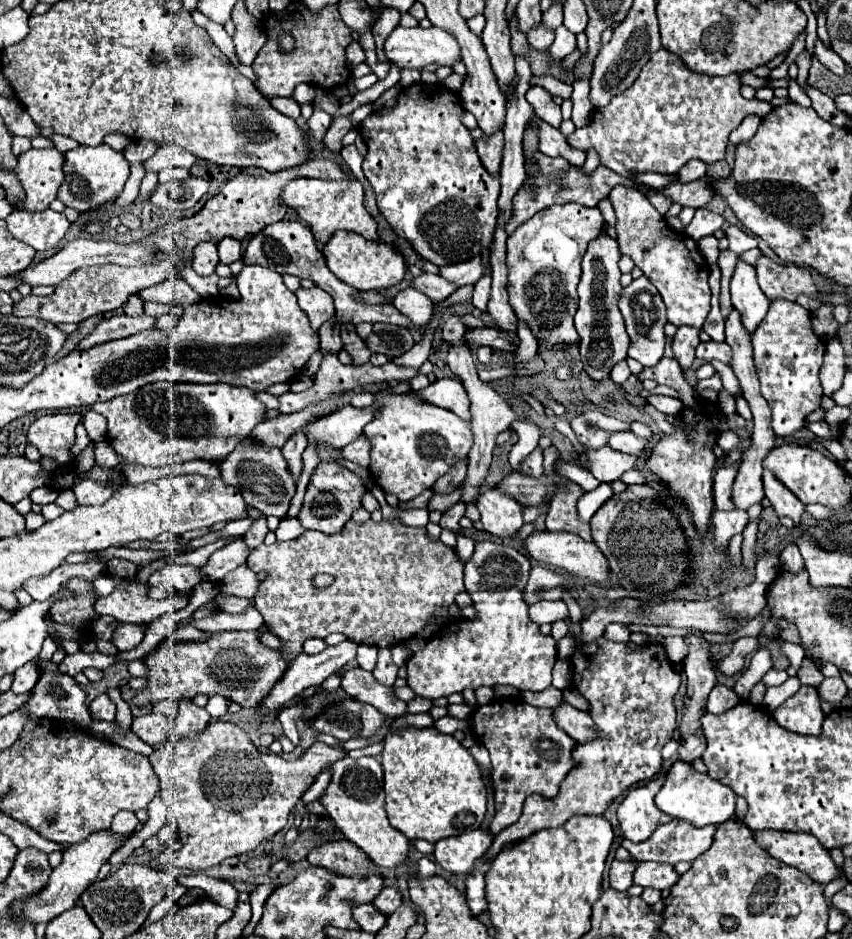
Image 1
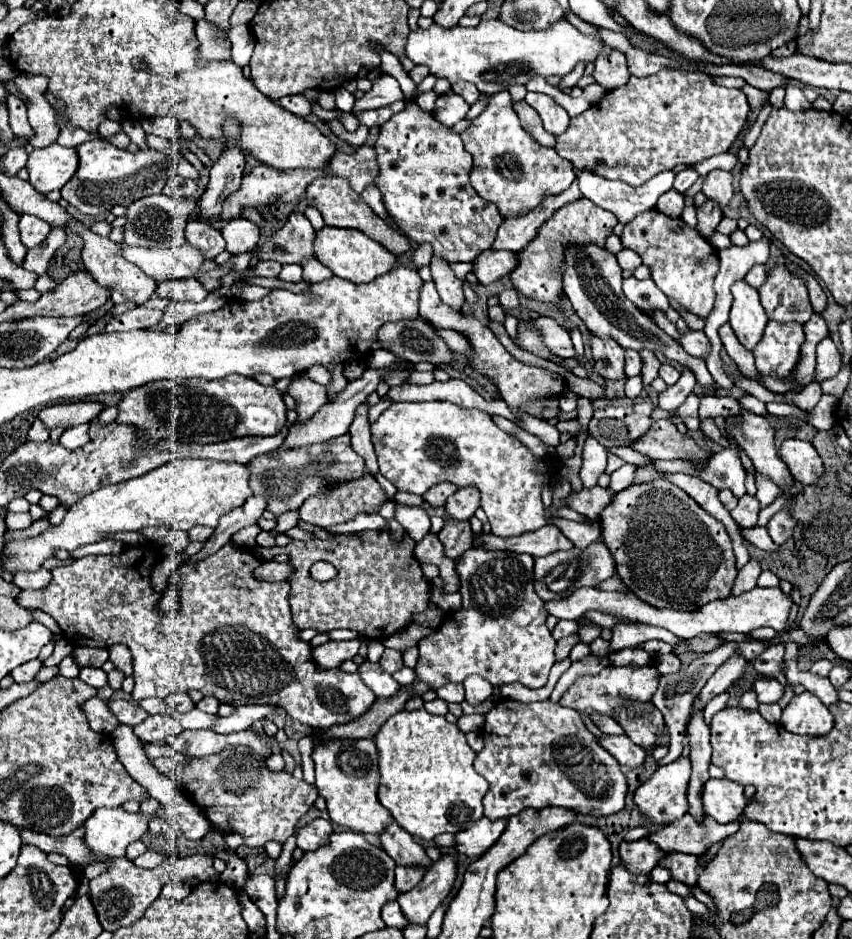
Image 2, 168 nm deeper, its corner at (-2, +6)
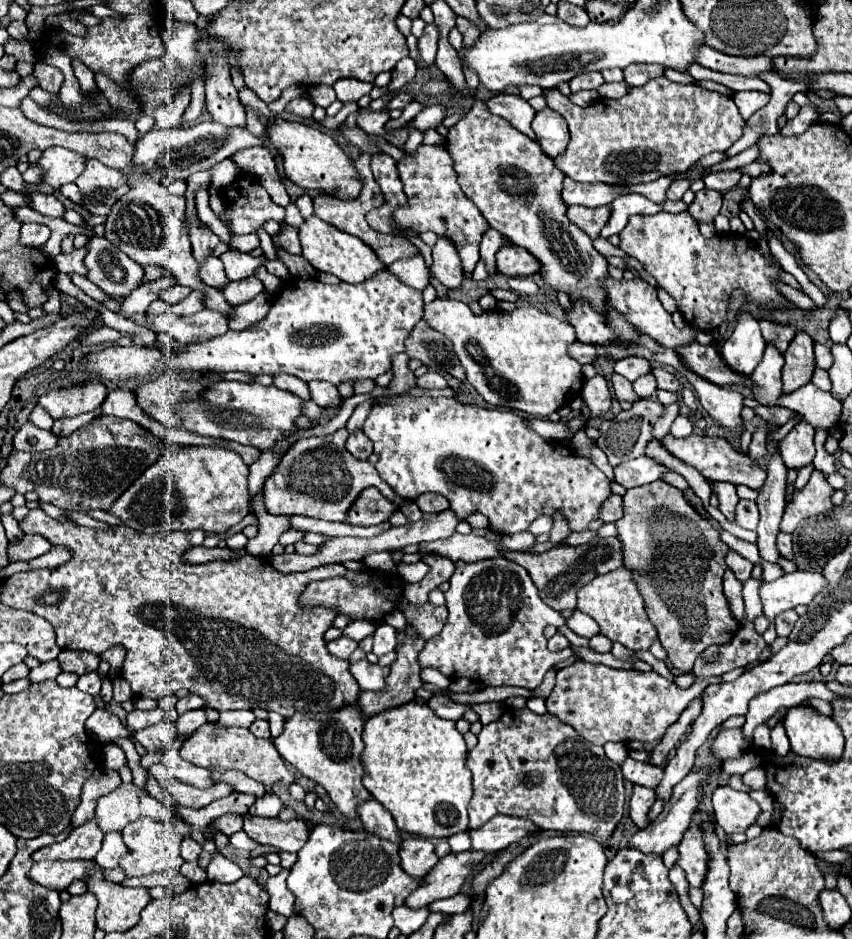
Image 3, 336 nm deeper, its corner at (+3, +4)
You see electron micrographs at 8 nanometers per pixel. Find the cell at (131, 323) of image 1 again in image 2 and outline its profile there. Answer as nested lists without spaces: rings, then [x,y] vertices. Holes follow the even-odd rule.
[[[134,307],[128,309],[126,313],[114,315],[108,325],[106,331],[114,333],[114,331],[134,331],[134,329],[148,329],[148,327],[156,327],[162,321],[164,313],[162,311],[152,311],[146,307]]]

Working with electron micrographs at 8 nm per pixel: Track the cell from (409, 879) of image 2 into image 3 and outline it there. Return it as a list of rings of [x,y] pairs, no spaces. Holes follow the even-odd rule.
[[[407,839],[401,845],[401,867],[415,877],[427,875],[439,857],[435,855],[435,845],[429,839]]]

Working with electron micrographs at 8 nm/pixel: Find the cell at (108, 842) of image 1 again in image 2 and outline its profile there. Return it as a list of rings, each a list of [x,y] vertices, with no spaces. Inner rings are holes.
[[[122,807],[96,809],[84,823],[84,841],[94,855],[126,857],[126,847],[132,841],[138,841],[146,829],[148,829],[148,817],[144,817],[142,813],[126,813]]]

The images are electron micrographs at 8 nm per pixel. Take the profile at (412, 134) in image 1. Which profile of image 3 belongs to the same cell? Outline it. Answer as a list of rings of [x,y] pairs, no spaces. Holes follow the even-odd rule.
[[[419,145],[415,157],[405,155],[405,159],[397,167],[405,185],[405,195],[409,197],[409,205],[397,209],[395,221],[415,229],[417,233],[435,231],[437,235],[451,237],[459,249],[465,273],[471,275],[479,261],[479,243],[489,223],[485,223],[485,217],[481,215],[481,211],[477,211],[473,201],[463,195],[457,183],[457,173],[453,169],[451,155],[443,147]]]

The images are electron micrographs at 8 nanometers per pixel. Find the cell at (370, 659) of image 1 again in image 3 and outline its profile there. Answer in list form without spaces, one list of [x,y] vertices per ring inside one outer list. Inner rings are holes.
[[[387,623],[379,625],[375,635],[373,635],[373,653],[377,657],[381,657],[381,655],[393,651],[395,645],[397,645],[397,631]]]

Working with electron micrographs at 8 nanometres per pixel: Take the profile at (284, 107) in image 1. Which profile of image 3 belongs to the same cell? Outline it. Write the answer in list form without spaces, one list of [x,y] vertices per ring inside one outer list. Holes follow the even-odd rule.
[[[297,97],[297,99],[293,99],[293,101],[289,103],[289,107],[287,107],[289,113],[299,115],[299,117],[305,117],[305,119],[313,115],[313,109],[315,109],[315,105],[313,105],[307,97]]]

